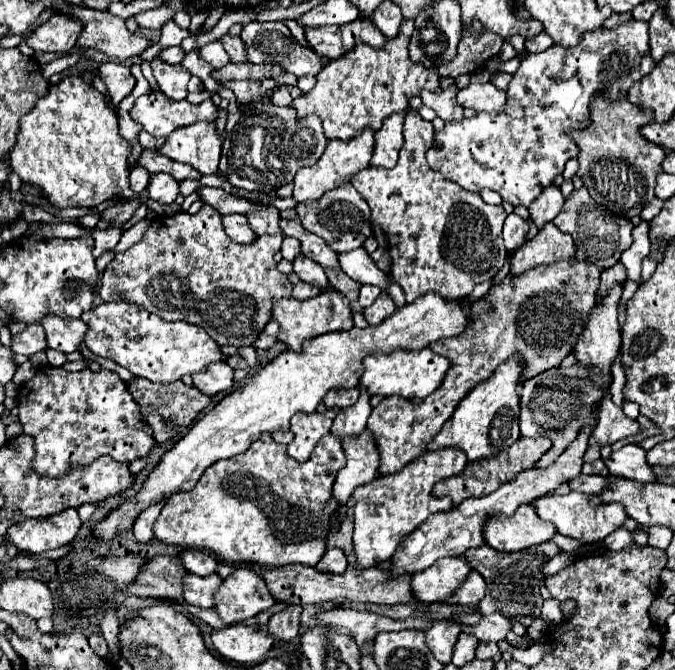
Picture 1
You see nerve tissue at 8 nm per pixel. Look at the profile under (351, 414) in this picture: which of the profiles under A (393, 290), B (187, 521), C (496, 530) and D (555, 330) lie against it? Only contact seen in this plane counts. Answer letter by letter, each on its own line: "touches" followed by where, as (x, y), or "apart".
A: apart
B: touches (336, 435)
C: apart
D: touches (368, 417)

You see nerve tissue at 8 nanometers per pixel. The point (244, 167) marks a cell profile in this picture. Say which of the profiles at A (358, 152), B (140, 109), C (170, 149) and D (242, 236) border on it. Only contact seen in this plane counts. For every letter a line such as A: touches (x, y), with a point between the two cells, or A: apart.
A: touches (313, 164)
B: apart
C: touches (220, 153)
D: apart

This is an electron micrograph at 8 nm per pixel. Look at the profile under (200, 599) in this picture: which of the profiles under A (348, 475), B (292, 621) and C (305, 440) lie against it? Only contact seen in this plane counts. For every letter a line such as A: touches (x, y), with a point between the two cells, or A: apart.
A: apart
B: apart
C: apart

